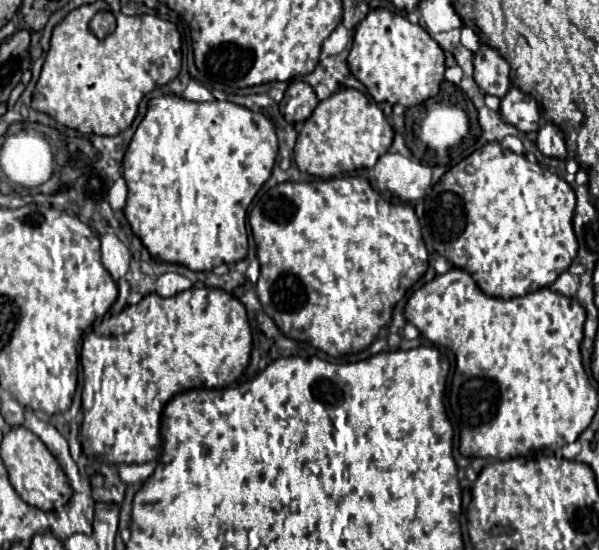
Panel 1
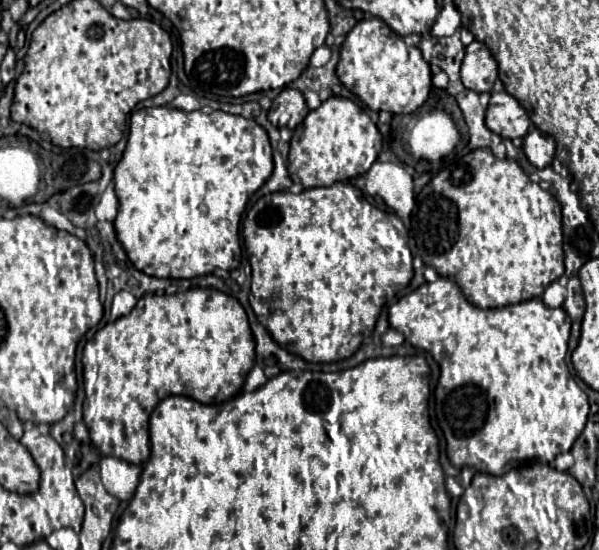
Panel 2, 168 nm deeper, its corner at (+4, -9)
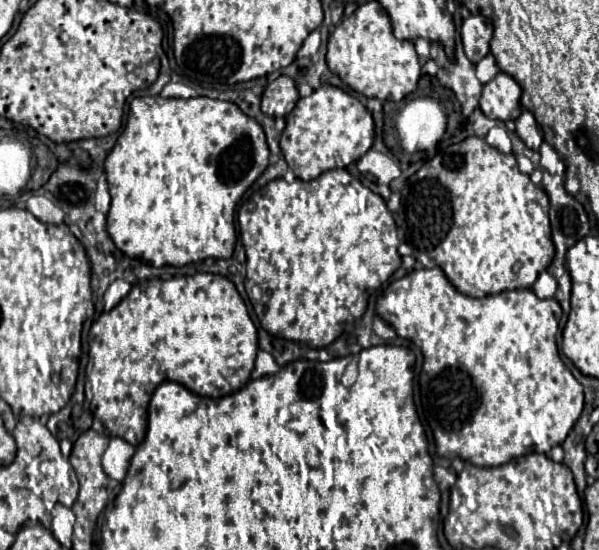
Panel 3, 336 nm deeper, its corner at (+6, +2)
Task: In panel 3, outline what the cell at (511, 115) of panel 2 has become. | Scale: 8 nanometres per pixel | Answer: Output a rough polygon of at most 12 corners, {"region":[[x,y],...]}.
{"region":[[499,72],[483,86],[479,106],[503,122],[521,114],[521,88]]}

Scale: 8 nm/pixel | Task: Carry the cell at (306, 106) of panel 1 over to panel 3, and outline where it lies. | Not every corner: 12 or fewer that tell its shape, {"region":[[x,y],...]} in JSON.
{"region":[[289,76],[273,80],[261,98],[261,110],[287,116],[299,100]]}

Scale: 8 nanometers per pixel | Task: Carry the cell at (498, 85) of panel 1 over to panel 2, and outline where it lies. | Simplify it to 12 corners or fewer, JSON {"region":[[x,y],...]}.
{"region":[[481,41],[465,47],[461,81],[477,93],[491,93],[497,61]]}

